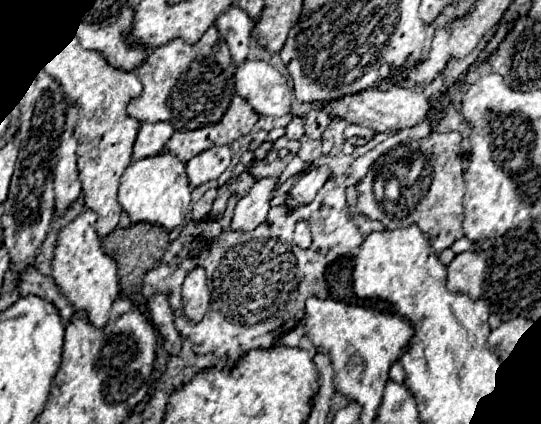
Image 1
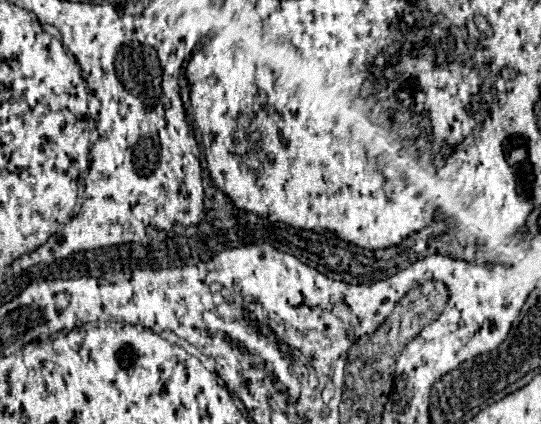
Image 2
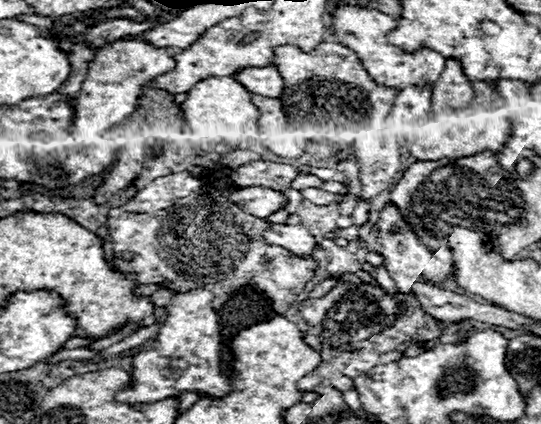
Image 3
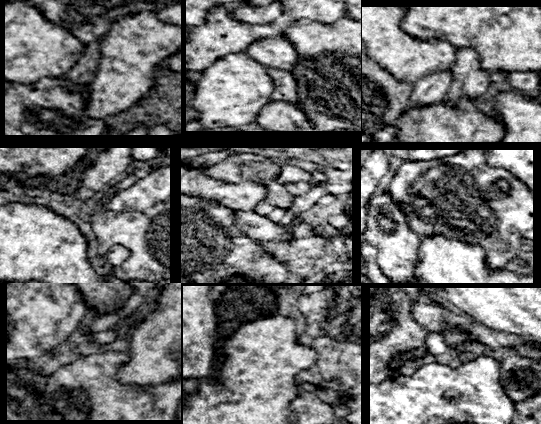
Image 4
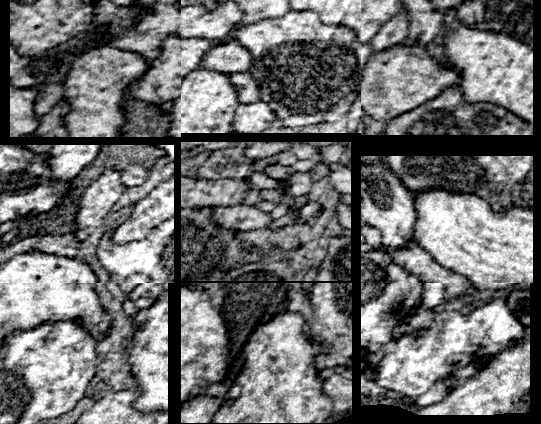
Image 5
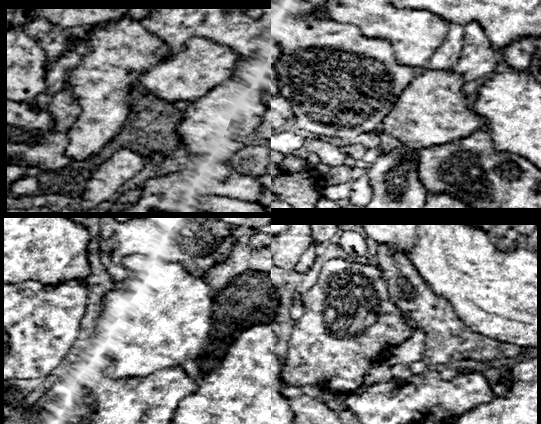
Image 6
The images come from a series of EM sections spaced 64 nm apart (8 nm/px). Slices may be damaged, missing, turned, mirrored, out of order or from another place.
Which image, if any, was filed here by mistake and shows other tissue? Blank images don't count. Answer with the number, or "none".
2

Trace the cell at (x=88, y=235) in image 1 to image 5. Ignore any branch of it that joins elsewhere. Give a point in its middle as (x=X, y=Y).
(x=94, y=85)

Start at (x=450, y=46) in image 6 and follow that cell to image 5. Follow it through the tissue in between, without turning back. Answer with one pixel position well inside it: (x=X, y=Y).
(x=393, y=33)

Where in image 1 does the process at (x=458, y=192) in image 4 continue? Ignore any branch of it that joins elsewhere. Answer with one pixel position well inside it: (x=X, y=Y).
(x=369, y=13)

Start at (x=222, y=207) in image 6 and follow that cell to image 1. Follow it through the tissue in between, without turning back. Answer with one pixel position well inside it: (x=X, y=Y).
(x=303, y=191)

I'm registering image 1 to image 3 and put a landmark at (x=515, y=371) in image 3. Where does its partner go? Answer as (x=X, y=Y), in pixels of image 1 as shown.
(x=526, y=83)

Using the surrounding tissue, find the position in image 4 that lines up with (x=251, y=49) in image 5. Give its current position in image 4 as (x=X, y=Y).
(x=292, y=46)

